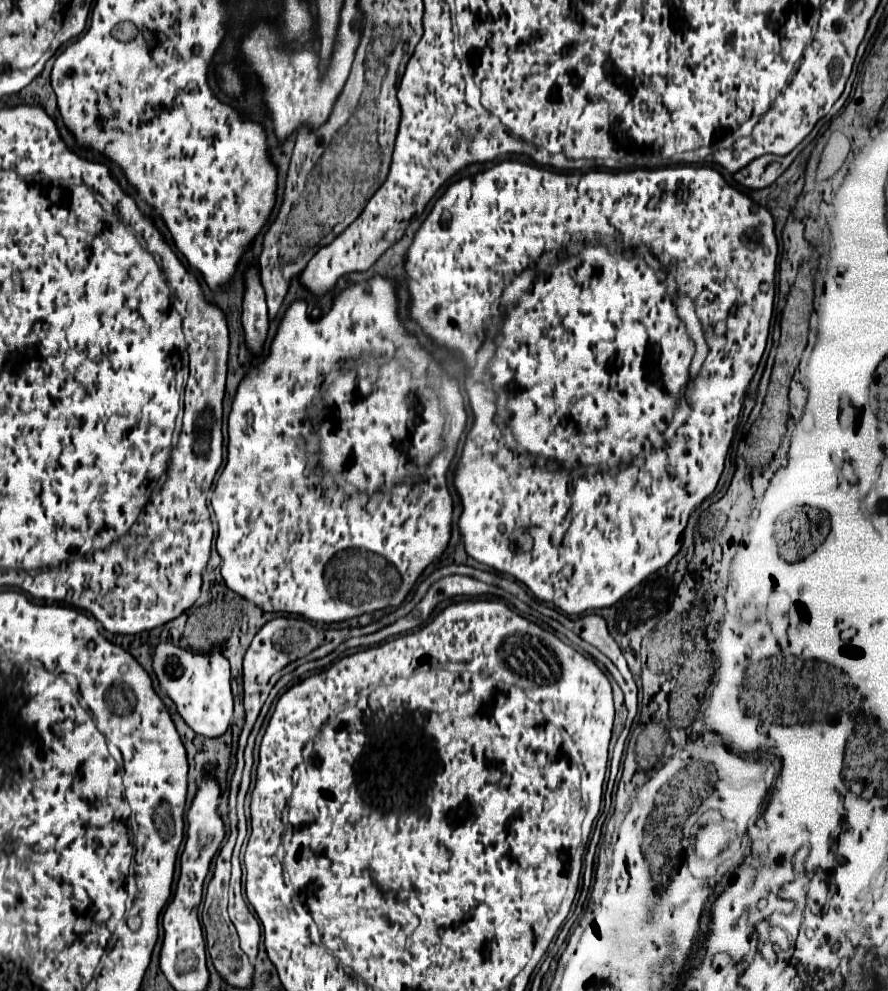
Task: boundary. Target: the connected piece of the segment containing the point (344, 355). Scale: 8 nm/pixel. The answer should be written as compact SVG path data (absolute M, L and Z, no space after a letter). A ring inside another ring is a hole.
M372 277L368 285L350 285L334 299L334 307L318 319L310 319L308 305L296 301L278 327L270 357L260 367L254 367L238 387L228 421L228 461L210 503L218 523L216 549L222 557L220 573L232 591L256 603L262 611L286 611L318 623L334 623L378 609L396 609L420 573L448 545L454 505L446 487L446 469L462 435L466 411L458 387L456 391L450 389L454 387L452 381L420 347L414 365L408 365L406 359L400 365L398 361L380 365L384 361L382 355L404 351L406 337L408 343L412 339L396 327L400 327L396 317L396 291L394 283L386 277ZM362 359L372 359L372 363L364 361L356 365ZM336 365L342 365L340 375L322 395L324 375ZM412 389L424 389L430 403L434 399L438 401L440 413L436 411L436 439L432 443L426 443L430 421L414 411L416 401L412 395L408 397ZM312 407L316 407L312 413L318 415L316 431L322 437L322 461L318 461L306 441L310 429L308 413ZM394 423L404 425L404 437L394 437L394 429L390 429ZM314 471L342 475L350 485L322 489ZM338 551L342 551L342 559L332 559Z

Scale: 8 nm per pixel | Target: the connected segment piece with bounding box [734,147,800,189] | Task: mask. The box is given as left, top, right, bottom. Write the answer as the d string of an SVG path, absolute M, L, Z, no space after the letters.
M800 147L786 157L762 155L754 159L750 165L746 165L746 169L740 169L738 173L734 173L734 179L748 189L764 189L772 185L790 167L790 163L796 159L798 153L800 153Z

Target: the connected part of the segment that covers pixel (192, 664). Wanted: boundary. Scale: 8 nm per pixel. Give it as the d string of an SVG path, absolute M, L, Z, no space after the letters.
M160 643L154 655L154 673L160 687L176 703L182 719L202 737L220 737L232 719L232 691L230 691L230 665L220 653L194 655L170 643Z

